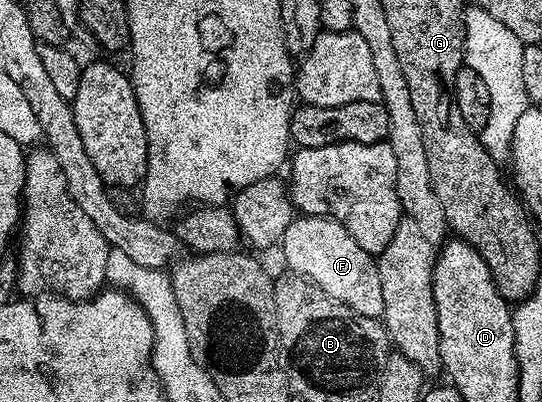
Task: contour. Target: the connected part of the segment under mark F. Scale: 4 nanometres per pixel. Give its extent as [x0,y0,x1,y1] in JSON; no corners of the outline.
[283,215,383,317]

